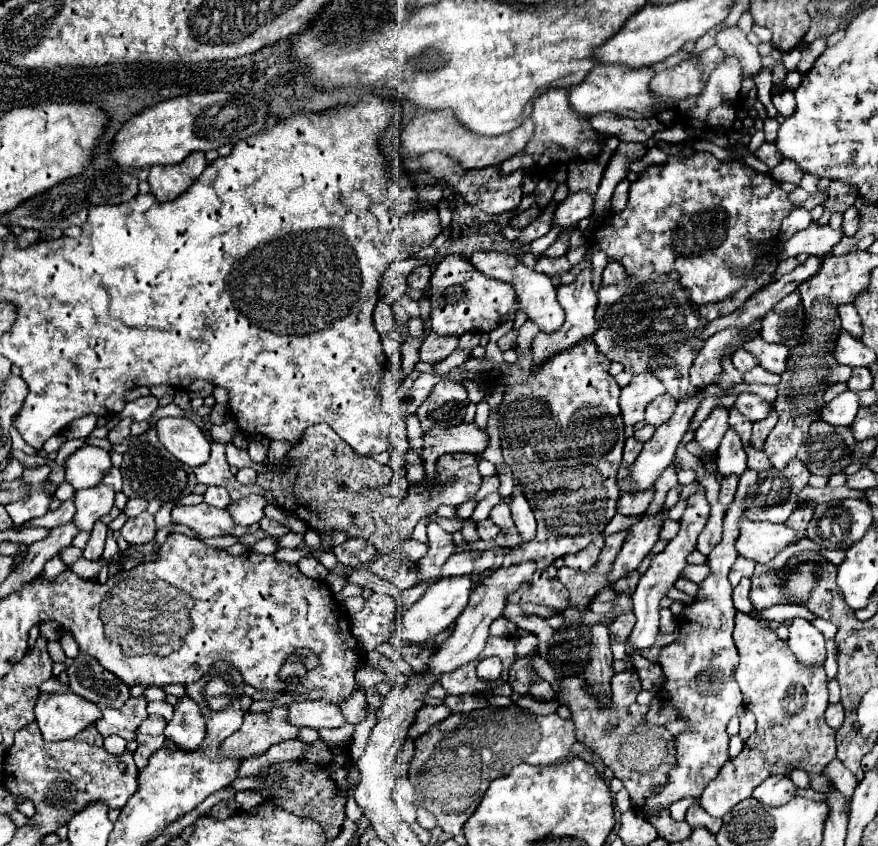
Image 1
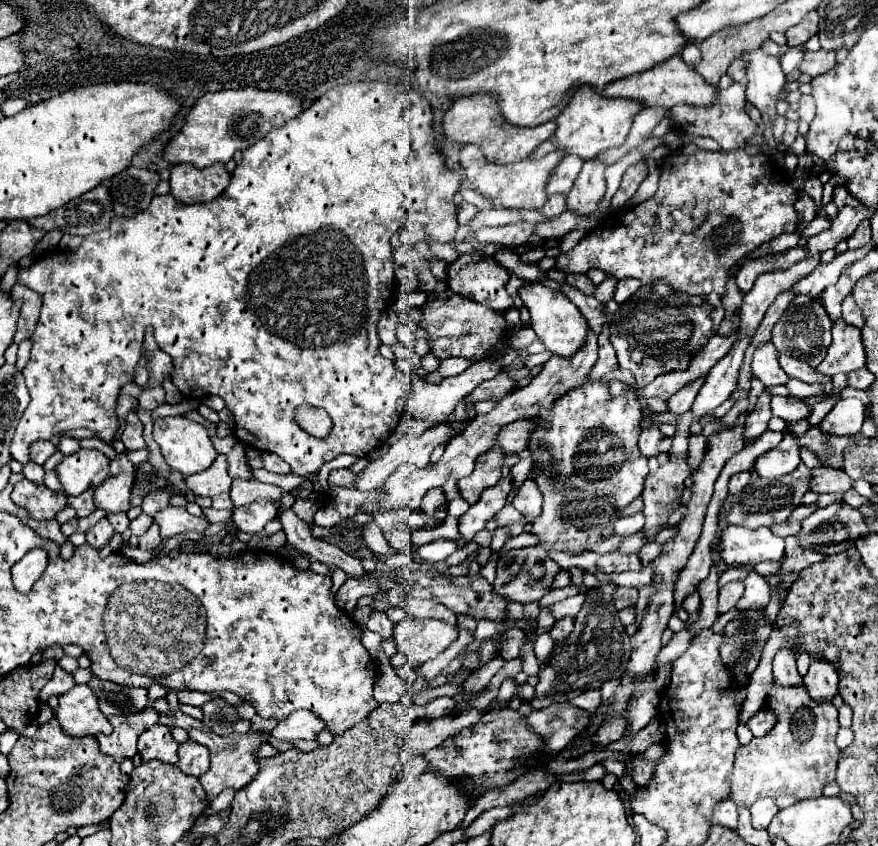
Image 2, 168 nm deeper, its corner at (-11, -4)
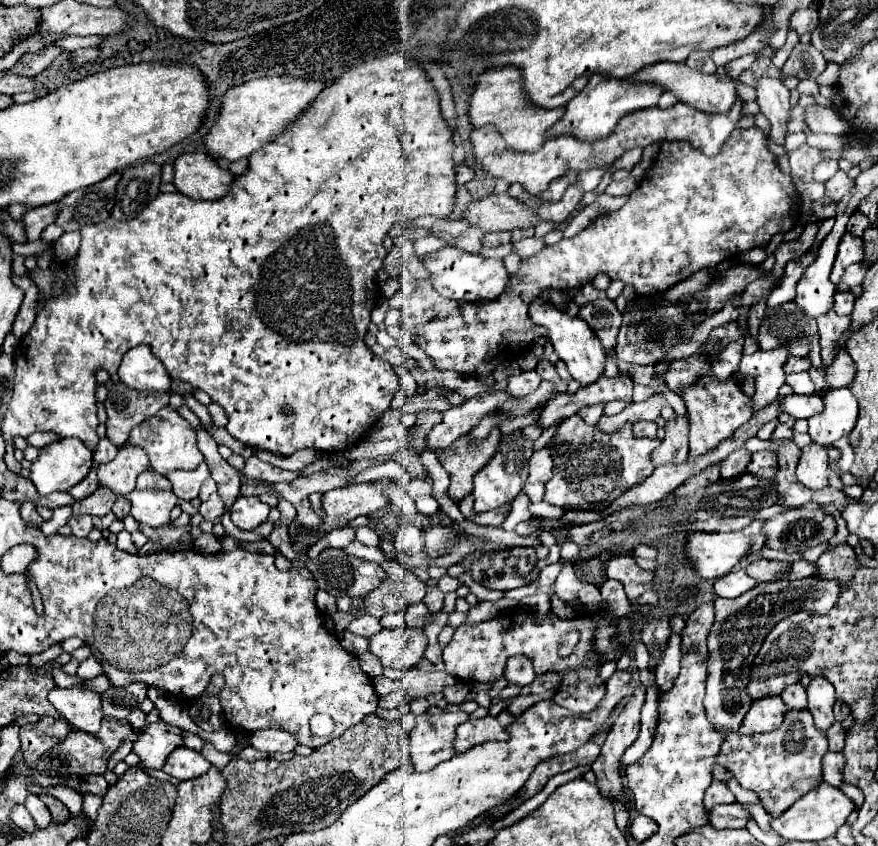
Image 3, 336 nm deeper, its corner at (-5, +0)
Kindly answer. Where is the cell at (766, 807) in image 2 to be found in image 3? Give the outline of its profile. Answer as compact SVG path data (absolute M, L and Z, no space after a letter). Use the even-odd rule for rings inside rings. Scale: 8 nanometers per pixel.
M739 802L723 804L721 808L715 808L709 814L709 824L715 828L745 828L749 820L751 820L751 814L747 806Z

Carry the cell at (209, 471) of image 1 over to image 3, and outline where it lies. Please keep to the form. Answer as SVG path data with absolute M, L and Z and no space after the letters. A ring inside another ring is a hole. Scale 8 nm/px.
M201 462L201 466L197 466L195 470L189 470L189 472L183 472L183 470L169 472L167 478L173 484L173 492L181 500L193 500L193 498L197 498L201 484L207 478L211 478L211 472L209 472L209 466L205 462Z

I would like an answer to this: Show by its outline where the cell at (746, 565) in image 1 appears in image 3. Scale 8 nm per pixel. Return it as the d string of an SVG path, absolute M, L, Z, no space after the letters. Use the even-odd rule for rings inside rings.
M703 602L693 614L689 614L687 624L681 632L681 650L685 652L689 644L697 644L699 652L707 656L707 634L711 630L711 624L715 620L715 608L713 602Z

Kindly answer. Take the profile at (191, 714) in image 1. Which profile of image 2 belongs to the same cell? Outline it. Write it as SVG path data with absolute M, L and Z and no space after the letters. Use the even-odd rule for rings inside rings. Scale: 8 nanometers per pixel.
M193 740L179 746L177 768L189 776L201 776L209 770L209 750Z

